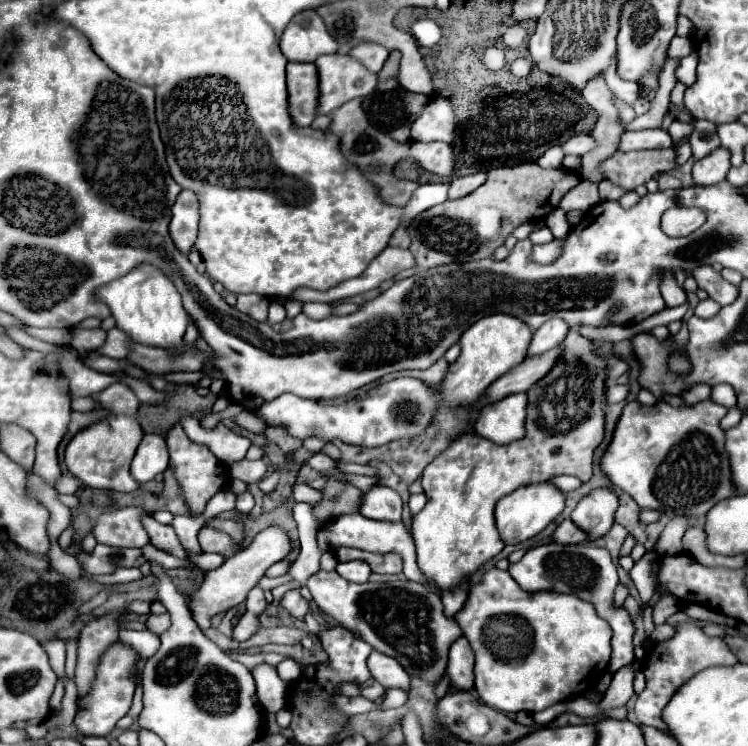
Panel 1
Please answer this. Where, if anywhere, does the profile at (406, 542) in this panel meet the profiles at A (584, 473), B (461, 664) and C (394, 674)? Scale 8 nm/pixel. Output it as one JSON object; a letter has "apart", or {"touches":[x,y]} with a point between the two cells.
{"A":{"touches":[415,557]},"B":"apart","C":"apart"}

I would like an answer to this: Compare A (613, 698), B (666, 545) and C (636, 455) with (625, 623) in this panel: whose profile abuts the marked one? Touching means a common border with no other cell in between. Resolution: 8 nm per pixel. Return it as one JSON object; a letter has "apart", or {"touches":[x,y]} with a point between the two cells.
{"A":{"touches":[623,665]},"B":"apart","C":"apart"}

